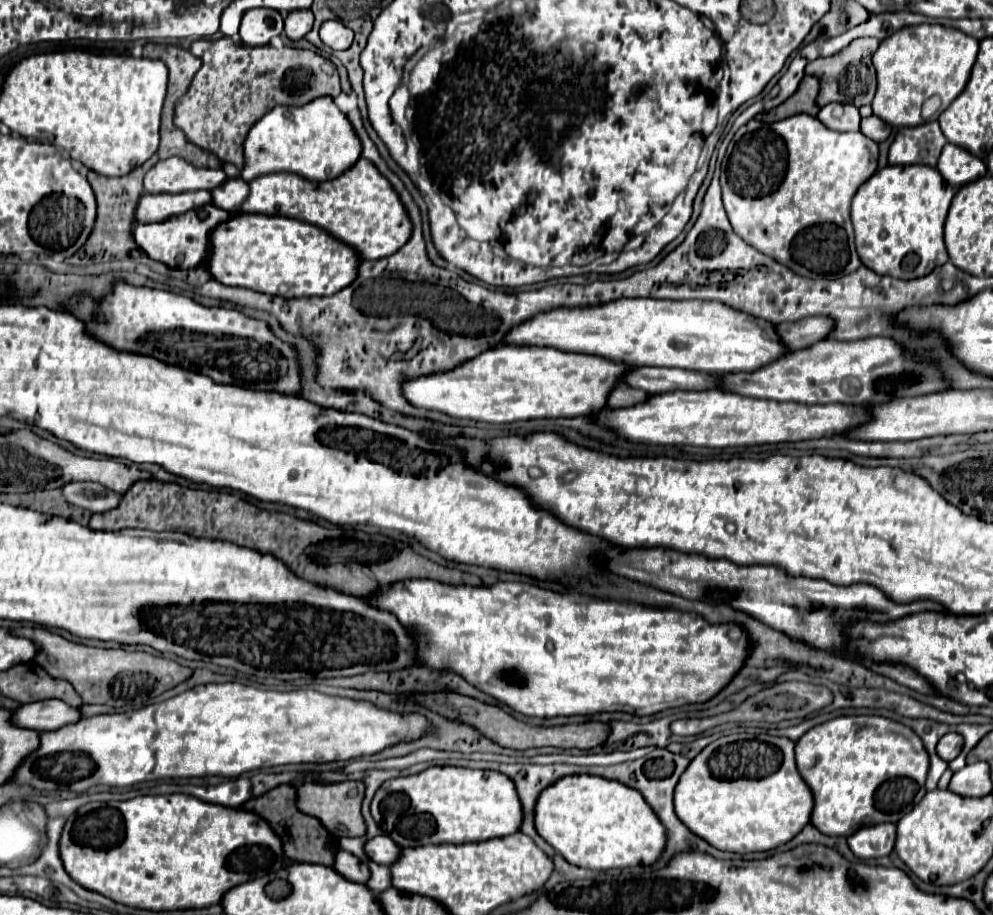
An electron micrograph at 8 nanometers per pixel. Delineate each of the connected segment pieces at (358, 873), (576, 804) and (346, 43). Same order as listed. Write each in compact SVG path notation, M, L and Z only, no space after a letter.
M339 850L339 852L335 854L335 870L337 870L341 876L349 878L351 882L363 882L363 884L365 884L367 878L371 876L369 866L367 866L363 860L359 860L355 854L345 852L345 850Z
M589 774L565 776L547 786L535 808L535 828L567 862L589 870L653 866L661 858L667 844L667 830L663 830L663 822L659 822L659 816L651 812L651 806L647 806L645 798L637 790L623 786L621 782Z
M339 20L323 22L321 30L319 30L319 36L333 50L347 50L351 46L351 42L353 42L351 28L343 26L343 22L339 22Z

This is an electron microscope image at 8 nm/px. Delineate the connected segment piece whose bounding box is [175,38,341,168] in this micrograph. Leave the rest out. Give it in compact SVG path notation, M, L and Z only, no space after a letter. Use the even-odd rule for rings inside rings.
M219 38L219 40L195 40L191 44L191 52L203 60L203 66L195 74L187 94L175 108L175 126L179 126L185 132L189 142L213 152L223 162L231 162L237 168L243 166L243 142L247 138L247 132L269 110L273 110L275 106L305 106L315 98L321 96L335 98L341 94L341 82L335 64L311 50L299 50L287 46L275 48L271 44L251 48L241 42L235 42L233 38Z

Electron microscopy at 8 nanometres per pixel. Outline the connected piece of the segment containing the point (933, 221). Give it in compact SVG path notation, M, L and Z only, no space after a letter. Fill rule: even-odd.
M917 164L917 166L885 166L877 170L867 182L859 186L851 202L855 246L861 262L869 270L875 270L877 274L887 274L903 280L927 276L937 266L943 266L949 260L943 242L943 224L953 196L955 188L943 180L937 168Z

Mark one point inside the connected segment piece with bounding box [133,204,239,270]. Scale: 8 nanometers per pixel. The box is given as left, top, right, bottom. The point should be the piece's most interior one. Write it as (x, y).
(182, 242)

